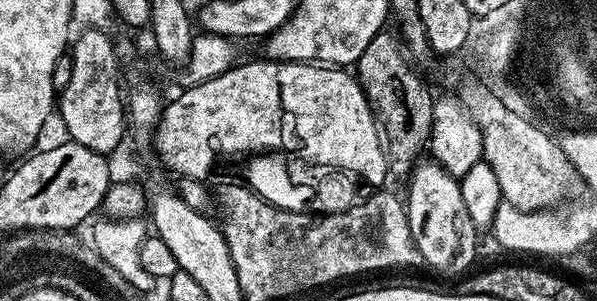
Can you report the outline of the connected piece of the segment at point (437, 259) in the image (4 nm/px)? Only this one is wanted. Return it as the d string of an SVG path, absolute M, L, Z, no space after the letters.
M420 161L415 164L409 182L411 184L405 194L407 220L423 263L435 271L444 271L454 277L462 276L475 259L477 228L469 217L469 211L465 209L465 197L461 197L459 179L447 174L434 161Z

